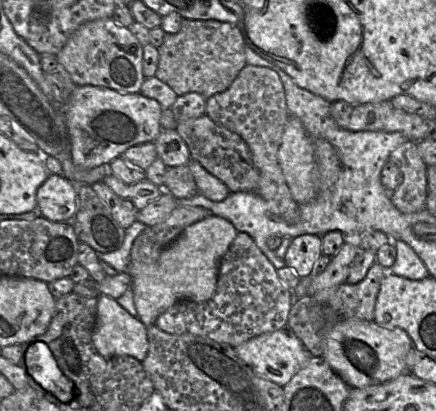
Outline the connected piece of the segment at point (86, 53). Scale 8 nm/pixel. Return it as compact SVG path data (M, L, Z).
M103 18L80 25L56 55L60 69L64 70L76 85L93 85L114 89L121 93L139 93L145 80L143 73L143 46L128 27L117 24L113 18Z

